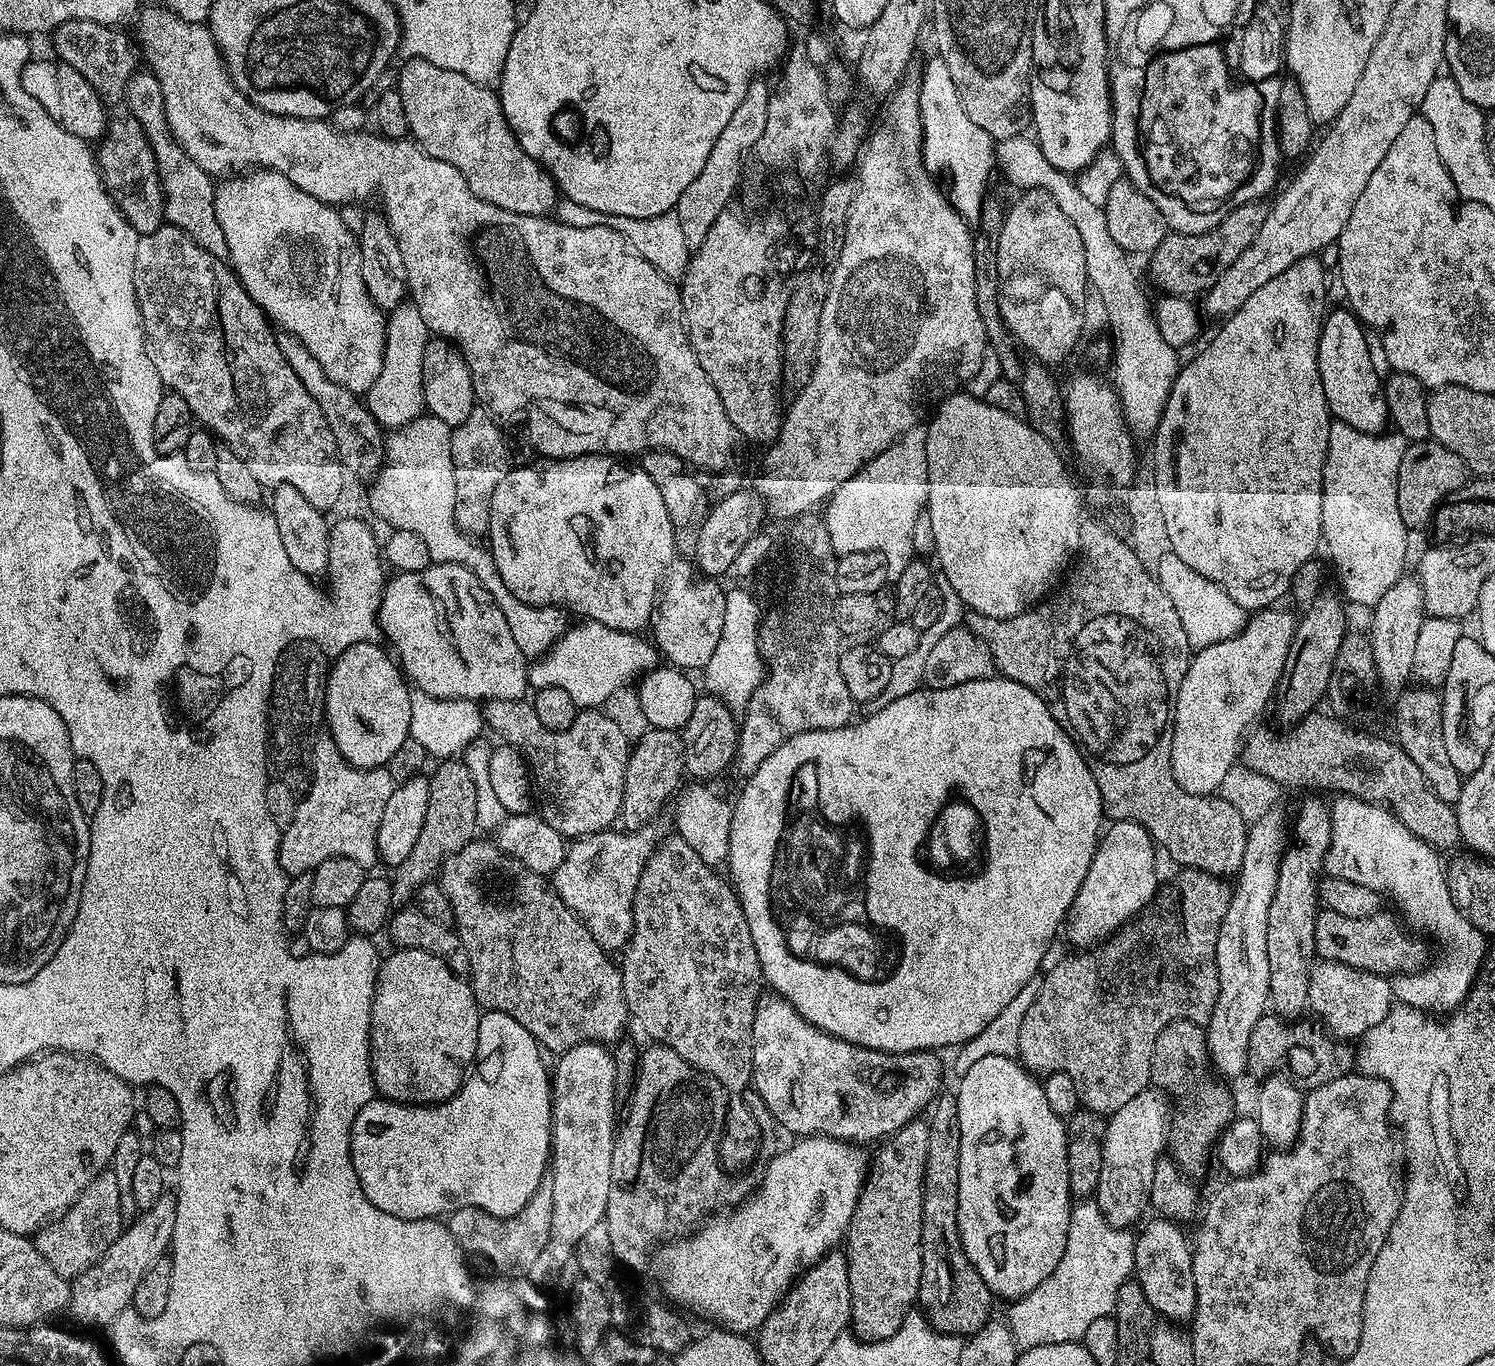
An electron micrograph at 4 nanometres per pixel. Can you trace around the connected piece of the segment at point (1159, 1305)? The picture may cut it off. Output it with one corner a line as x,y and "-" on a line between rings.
1153,1218
1144,1228
1143,1232
1137,1233
1134,1241
1134,1268
1135,1281
1142,1286
1146,1300
1150,1302
1152,1309
1161,1317
1168,1317
1172,1320
1189,1321
1193,1310
1196,1309
1196,1287
1194,1286
1193,1258
1189,1239
1186,1240
1182,1230
1183,1227
1173,1220

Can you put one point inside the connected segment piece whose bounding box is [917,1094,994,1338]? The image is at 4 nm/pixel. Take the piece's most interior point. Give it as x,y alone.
953,1296

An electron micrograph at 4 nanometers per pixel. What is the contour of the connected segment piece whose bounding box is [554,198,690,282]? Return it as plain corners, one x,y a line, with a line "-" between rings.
557,199
554,209
555,219
566,226
606,226
610,230
618,230
644,255
646,262
654,266
667,280
679,282
684,279
684,271
688,268
690,249
686,246
686,237
682,234
682,226
678,223
676,211
658,214
654,218
639,220
638,218
622,218
618,214
602,214
598,210
589,210
586,206
578,206
578,202

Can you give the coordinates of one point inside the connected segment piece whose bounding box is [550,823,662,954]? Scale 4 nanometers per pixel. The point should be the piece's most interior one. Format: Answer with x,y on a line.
598,878

